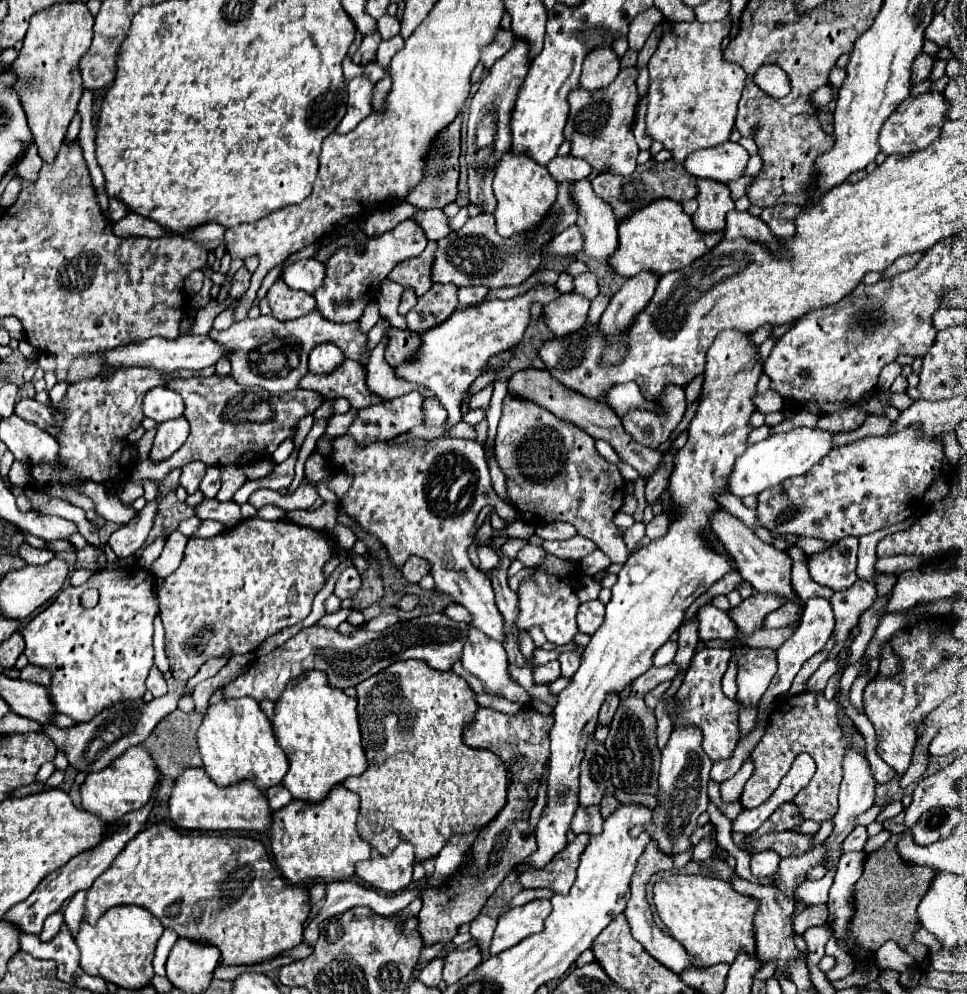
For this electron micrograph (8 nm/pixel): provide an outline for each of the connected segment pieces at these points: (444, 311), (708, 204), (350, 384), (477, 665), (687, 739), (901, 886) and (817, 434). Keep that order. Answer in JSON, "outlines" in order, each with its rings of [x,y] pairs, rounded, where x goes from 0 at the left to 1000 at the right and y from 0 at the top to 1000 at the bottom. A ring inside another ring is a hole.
{"outlines":[[[[450,285],[421,315],[423,331],[429,335],[440,335],[446,329],[462,323],[475,307],[473,287],[454,287]]],[[[721,180],[723,186],[723,210],[719,212],[717,228],[725,234],[746,234],[750,232],[750,216],[756,212],[758,200],[754,198],[754,190],[750,184],[735,184],[735,180]]],[[[357,361],[346,373],[338,377],[317,375],[309,387],[309,391],[324,391],[330,393],[336,401],[351,401],[357,399],[367,411],[382,409],[386,405],[394,405],[392,399],[382,395],[377,387],[377,371],[367,365],[365,361]]],[[[485,631],[485,639],[479,651],[479,671],[499,685],[502,697],[516,699],[526,705],[549,705],[549,699],[528,685],[524,671],[524,659],[516,645],[506,643],[499,635]]],[[[698,731],[690,752],[684,756],[684,780],[681,780],[681,798],[679,798],[679,812],[673,816],[673,826],[667,830],[653,832],[653,840],[659,842],[661,838],[671,838],[673,844],[679,846],[679,852],[688,860],[702,860],[715,854],[715,840],[721,834],[721,822],[731,816],[733,802],[731,802],[731,788],[733,776],[737,768],[727,760],[723,747],[723,735],[719,731]]],[[[921,840],[913,854],[905,856],[897,862],[892,870],[892,880],[884,890],[884,910],[886,916],[880,925],[880,941],[884,943],[886,951],[899,959],[905,959],[915,947],[923,945],[934,953],[940,961],[946,963],[948,971],[952,971],[961,959],[961,955],[946,947],[946,937],[952,933],[948,925],[948,910],[963,892],[967,884],[967,872],[938,868],[930,856],[928,848],[932,846],[930,840]]],[[[826,430],[820,432],[816,436],[806,436],[806,438],[797,438],[785,446],[781,446],[779,450],[772,450],[772,454],[760,464],[750,492],[768,502],[772,498],[785,498],[787,494],[806,488],[810,482],[822,480],[822,478],[830,478],[835,476],[849,460],[853,460],[859,454],[859,436],[855,434],[847,434],[847,432],[837,432],[837,430]]]]}

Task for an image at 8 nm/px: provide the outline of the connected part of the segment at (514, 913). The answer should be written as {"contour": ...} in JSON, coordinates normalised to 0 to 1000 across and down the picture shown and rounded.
{"contour":[[[553,904],[539,912],[528,914],[514,927],[514,935],[508,947],[508,961],[535,951],[539,945],[562,935],[564,923],[570,919],[568,904]]]}

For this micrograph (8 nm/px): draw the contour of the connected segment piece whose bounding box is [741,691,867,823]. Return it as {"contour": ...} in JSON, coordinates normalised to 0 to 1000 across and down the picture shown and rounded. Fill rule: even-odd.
{"contour":[[[830,695],[824,699],[812,701],[810,705],[801,709],[799,717],[795,719],[791,739],[787,741],[787,745],[781,749],[777,758],[781,774],[775,786],[770,788],[770,794],[766,800],[768,812],[779,814],[791,808],[804,794],[806,786],[816,776],[822,762],[826,758],[837,758],[845,768],[845,776],[843,776],[843,782],[837,786],[837,790],[822,800],[820,808],[824,810],[830,822],[843,824],[845,828],[857,826],[863,820],[863,812],[866,812],[868,784],[872,782],[872,762],[874,762],[876,752],[886,754],[890,760],[897,762],[895,741],[888,735],[882,739],[874,739],[874,735],[870,733],[868,709],[863,703],[855,705],[851,699],[841,697],[841,695]]]}

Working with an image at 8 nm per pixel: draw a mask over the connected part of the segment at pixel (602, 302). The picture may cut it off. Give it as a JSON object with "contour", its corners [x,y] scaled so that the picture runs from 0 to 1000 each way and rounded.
{"contour":[[[617,297],[613,303],[611,303],[611,311],[609,311],[609,323],[611,325],[619,325],[619,321],[622,321],[622,317],[624,317],[624,313],[628,311],[628,307],[630,307],[630,299],[626,299],[626,297]]]}

